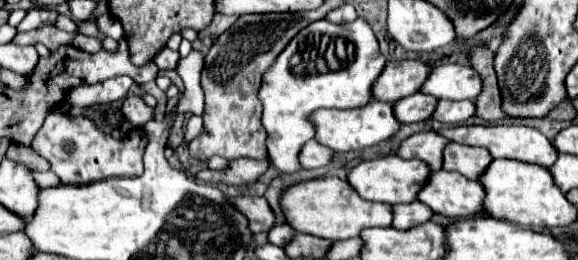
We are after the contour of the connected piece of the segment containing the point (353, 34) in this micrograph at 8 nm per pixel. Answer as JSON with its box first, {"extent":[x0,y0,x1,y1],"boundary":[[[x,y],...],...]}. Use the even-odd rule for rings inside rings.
{"extent":[258,17,386,173],"boundary":[[[362,17],[342,25],[334,25],[326,19],[320,19],[316,23],[310,23],[306,29],[302,29],[276,57],[274,65],[266,69],[258,93],[258,99],[264,107],[262,125],[266,127],[268,133],[266,147],[274,167],[280,173],[301,171],[298,151],[308,139],[314,137],[314,129],[308,123],[308,115],[320,107],[352,109],[352,107],[366,105],[370,101],[370,87],[374,79],[380,75],[380,71],[384,69],[384,65],[386,59],[378,49],[376,35]],[[326,37],[330,41],[340,39],[340,43],[346,45],[344,63],[334,53],[332,43],[326,43]]]}

